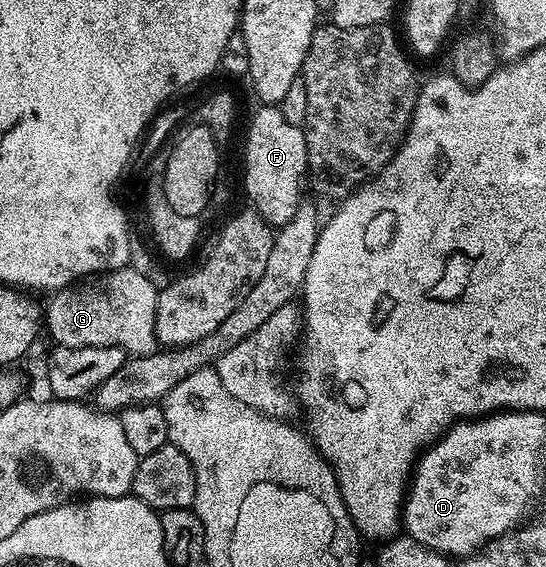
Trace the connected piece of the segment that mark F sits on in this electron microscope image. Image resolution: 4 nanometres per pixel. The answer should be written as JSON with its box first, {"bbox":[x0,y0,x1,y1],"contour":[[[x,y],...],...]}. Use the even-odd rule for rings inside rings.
{"bbox":[242,106,307,226],"contour":[[[262,106],[246,128],[246,169],[242,180],[246,183],[246,196],[251,200],[253,211],[267,224],[281,226],[288,223],[303,203],[302,179],[307,179],[306,133],[288,118],[281,107]]]}

